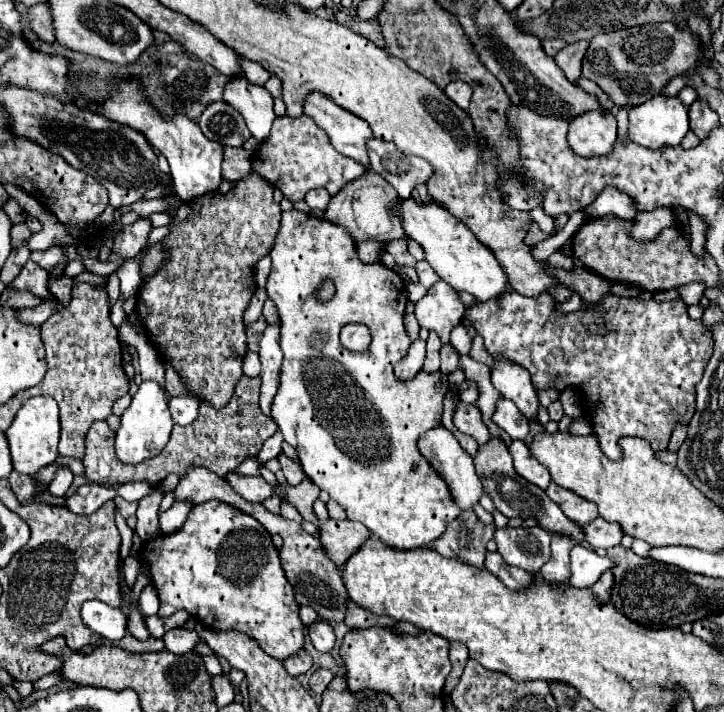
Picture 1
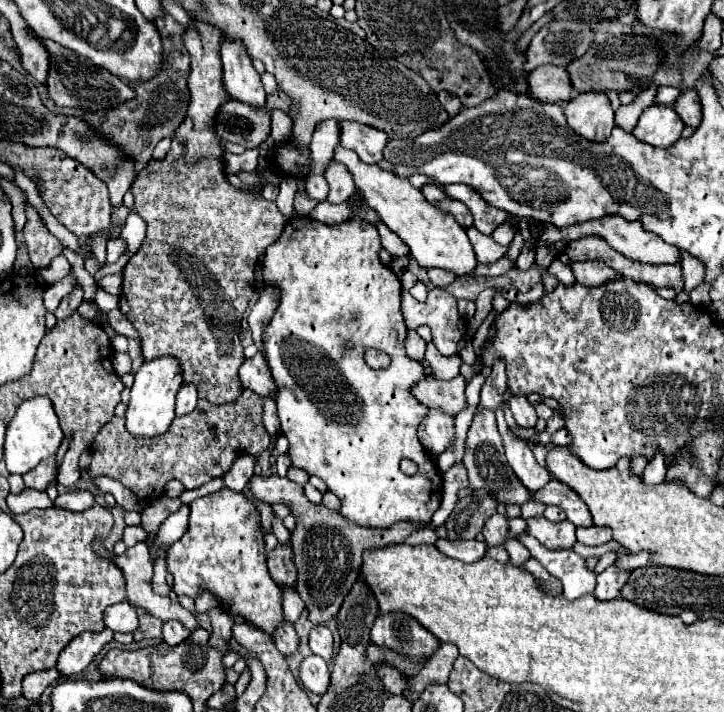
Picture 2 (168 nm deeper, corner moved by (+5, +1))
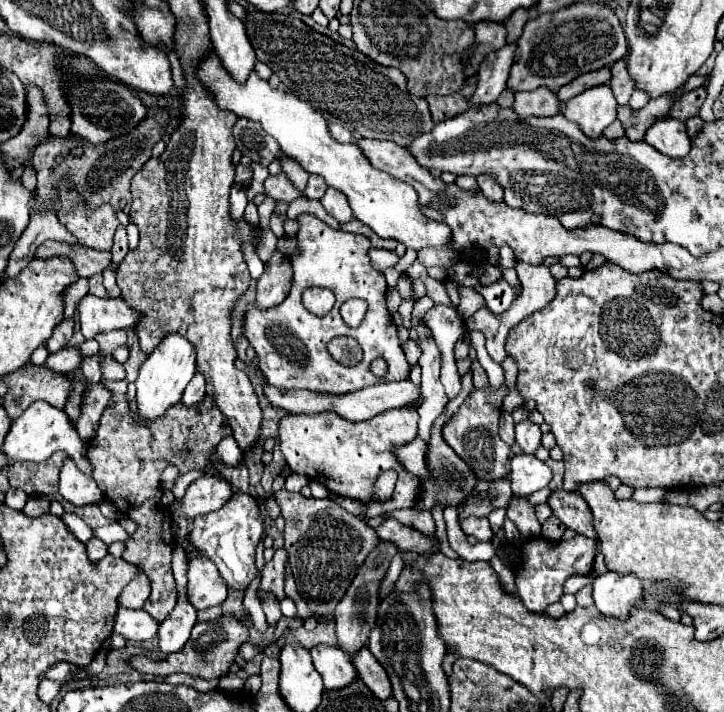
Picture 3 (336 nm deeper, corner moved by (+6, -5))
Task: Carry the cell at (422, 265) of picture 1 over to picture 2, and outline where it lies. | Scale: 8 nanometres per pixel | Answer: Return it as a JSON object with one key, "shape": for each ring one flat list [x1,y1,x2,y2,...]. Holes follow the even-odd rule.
{"shape":[[429,268,429,280,439,286,439,288,445,288,449,284,453,284,457,280,457,276,449,270,441,270,441,268]]}

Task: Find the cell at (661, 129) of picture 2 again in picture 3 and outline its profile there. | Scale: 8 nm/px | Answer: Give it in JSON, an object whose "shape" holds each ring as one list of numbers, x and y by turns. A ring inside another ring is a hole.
{"shape":[[672,118,654,122,648,128,644,140,670,158,682,158,690,150,690,138,686,134,686,124,672,120]]}

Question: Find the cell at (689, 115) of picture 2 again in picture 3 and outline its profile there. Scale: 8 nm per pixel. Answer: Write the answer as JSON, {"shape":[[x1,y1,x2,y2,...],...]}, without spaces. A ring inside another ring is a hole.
{"shape":[[696,88,696,90,684,94,684,96,670,108,670,112,668,112,670,118,676,118,676,120,680,120,680,122,686,122,688,118,698,116,704,98,706,98,706,90,702,90,702,88]]}

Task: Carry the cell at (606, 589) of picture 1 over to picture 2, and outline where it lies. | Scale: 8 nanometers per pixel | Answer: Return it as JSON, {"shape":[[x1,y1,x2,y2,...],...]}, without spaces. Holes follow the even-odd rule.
{"shape":[[611,564,609,568,605,568,599,576,597,576,597,588,593,592,593,596,601,602,605,600,613,600,619,596,621,588,627,584,631,570,619,568,617,564]]}

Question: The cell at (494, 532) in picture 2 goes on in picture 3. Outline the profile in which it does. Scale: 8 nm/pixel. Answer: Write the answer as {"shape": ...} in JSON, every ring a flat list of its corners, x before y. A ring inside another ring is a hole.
{"shape":[[466,518,464,522,460,522,460,526,462,526,464,534,470,534,480,542,490,542,494,536,488,518]]}

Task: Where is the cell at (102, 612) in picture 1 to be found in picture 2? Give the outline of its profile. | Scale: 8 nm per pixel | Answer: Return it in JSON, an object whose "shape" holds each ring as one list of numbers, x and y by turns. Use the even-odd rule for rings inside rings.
{"shape":[[119,602,107,608,105,612,105,626,113,632,135,632,139,628,137,610,129,602]]}

